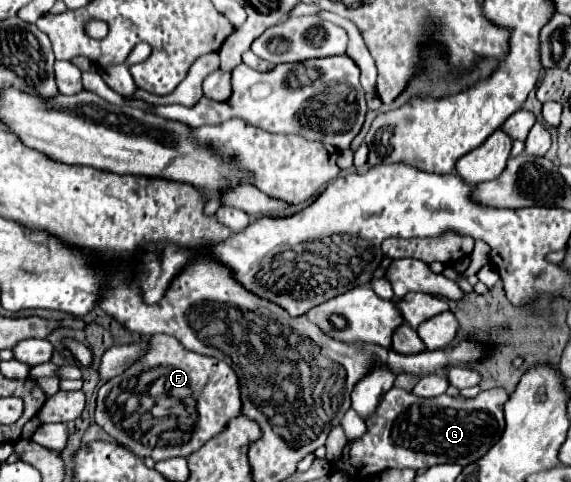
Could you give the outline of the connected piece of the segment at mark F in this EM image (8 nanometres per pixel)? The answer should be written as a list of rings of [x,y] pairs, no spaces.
[[[157,334],[149,342],[151,350],[139,362],[99,388],[95,420],[111,438],[141,458],[153,458],[155,462],[177,456],[187,458],[209,438],[221,434],[231,418],[241,416],[241,390],[237,374],[223,360],[195,354],[173,336]]]

